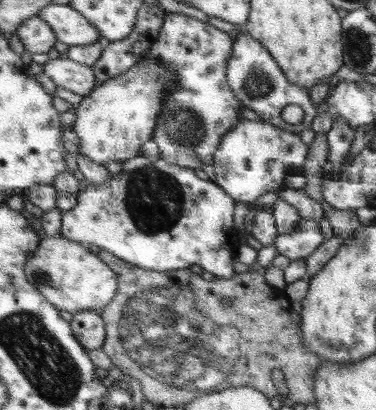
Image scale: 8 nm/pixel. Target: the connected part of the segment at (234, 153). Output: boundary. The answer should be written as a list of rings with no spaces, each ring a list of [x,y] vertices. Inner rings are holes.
[[[240,120],[234,130],[228,132],[220,145],[220,150],[216,152],[215,172],[217,174],[217,185],[224,187],[224,191],[236,199],[237,202],[251,205],[253,202],[262,198],[265,193],[274,192],[280,187],[285,187],[284,177],[294,171],[300,169],[307,161],[308,147],[300,141],[298,134],[283,131],[282,128],[275,127],[265,121],[248,121]]]

